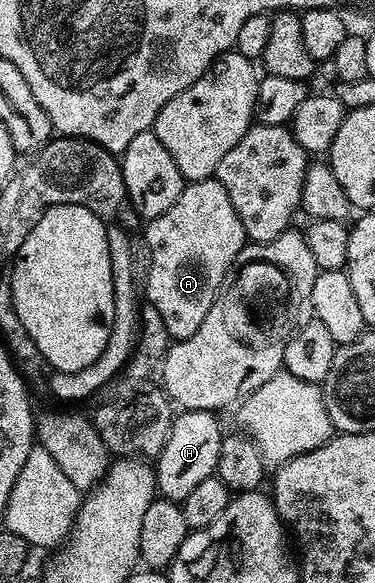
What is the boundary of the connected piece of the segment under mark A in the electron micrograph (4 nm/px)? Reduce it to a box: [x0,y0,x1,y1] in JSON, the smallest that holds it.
[145,179,245,341]

